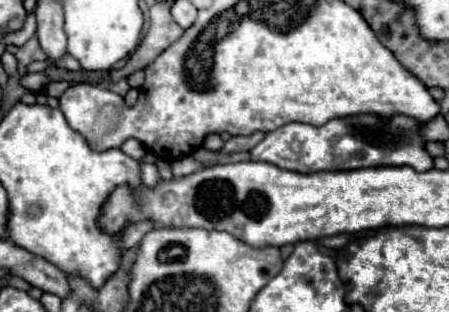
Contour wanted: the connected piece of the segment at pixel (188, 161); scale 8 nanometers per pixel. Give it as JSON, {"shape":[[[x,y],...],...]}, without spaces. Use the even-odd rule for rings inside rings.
{"shape":[[[182,155],[178,159],[172,161],[172,171],[174,171],[174,177],[182,177],[182,175],[190,175],[194,171],[198,171],[202,167],[200,161],[196,161],[192,155]]]}

